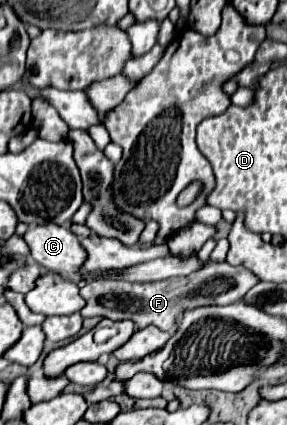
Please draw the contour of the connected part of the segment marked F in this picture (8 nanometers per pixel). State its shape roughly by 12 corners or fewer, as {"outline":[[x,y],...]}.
{"outline":[[230,263],[152,283],[92,281],[82,317],[168,331],[186,307],[230,305],[258,283]]}

